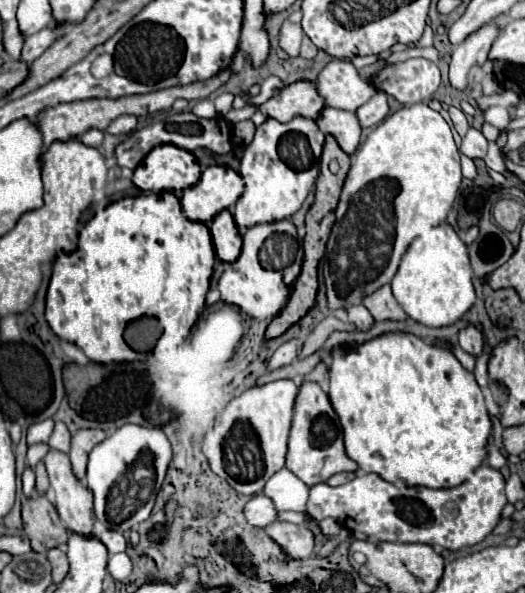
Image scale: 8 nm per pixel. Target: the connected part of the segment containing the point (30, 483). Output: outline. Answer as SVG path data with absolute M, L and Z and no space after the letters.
M26 469L22 473L22 493L24 493L24 497L34 495L34 471L32 469Z

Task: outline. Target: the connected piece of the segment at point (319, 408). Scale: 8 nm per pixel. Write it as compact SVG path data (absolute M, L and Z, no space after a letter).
M310 381L302 383L300 391L296 395L294 419L292 419L290 439L288 439L286 467L298 479L302 479L308 487L324 483L334 473L356 471L358 469L358 465L344 453L344 443L342 443L342 435L340 435L336 413L332 411L328 395L320 389L318 383L310 383Z

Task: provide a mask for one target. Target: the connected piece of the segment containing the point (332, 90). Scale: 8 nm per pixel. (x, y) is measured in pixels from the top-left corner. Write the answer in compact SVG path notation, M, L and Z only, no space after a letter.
M334 59L316 77L316 87L326 105L346 111L356 111L376 91L366 83L350 61Z

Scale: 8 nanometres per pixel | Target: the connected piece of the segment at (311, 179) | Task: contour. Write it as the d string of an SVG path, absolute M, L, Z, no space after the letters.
M294 117L288 123L280 123L276 119L266 119L252 139L252 143L244 149L244 157L240 161L240 175L244 179L244 193L234 205L234 221L240 229L254 227L258 223L274 223L292 217L304 203L306 195L316 183L318 171L320 171L320 155L322 155L322 143L324 137L320 129L316 127L314 119L308 117Z

